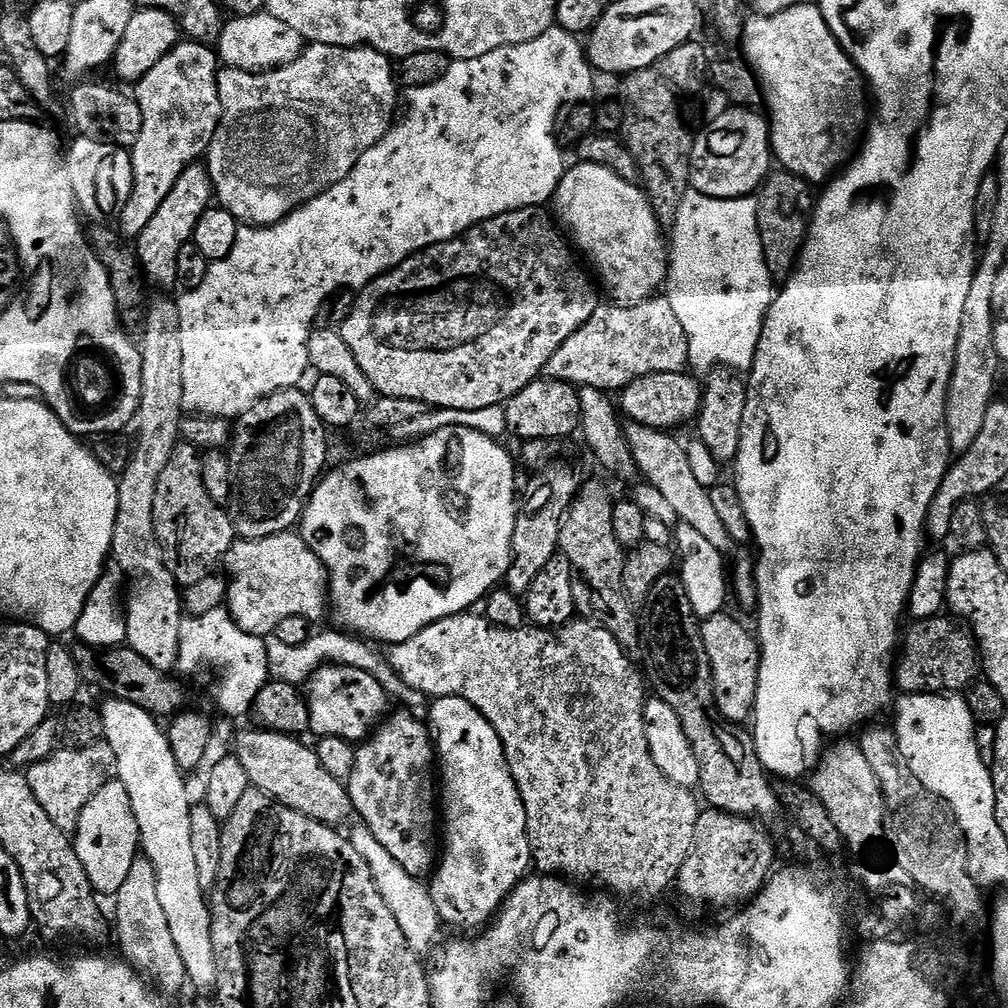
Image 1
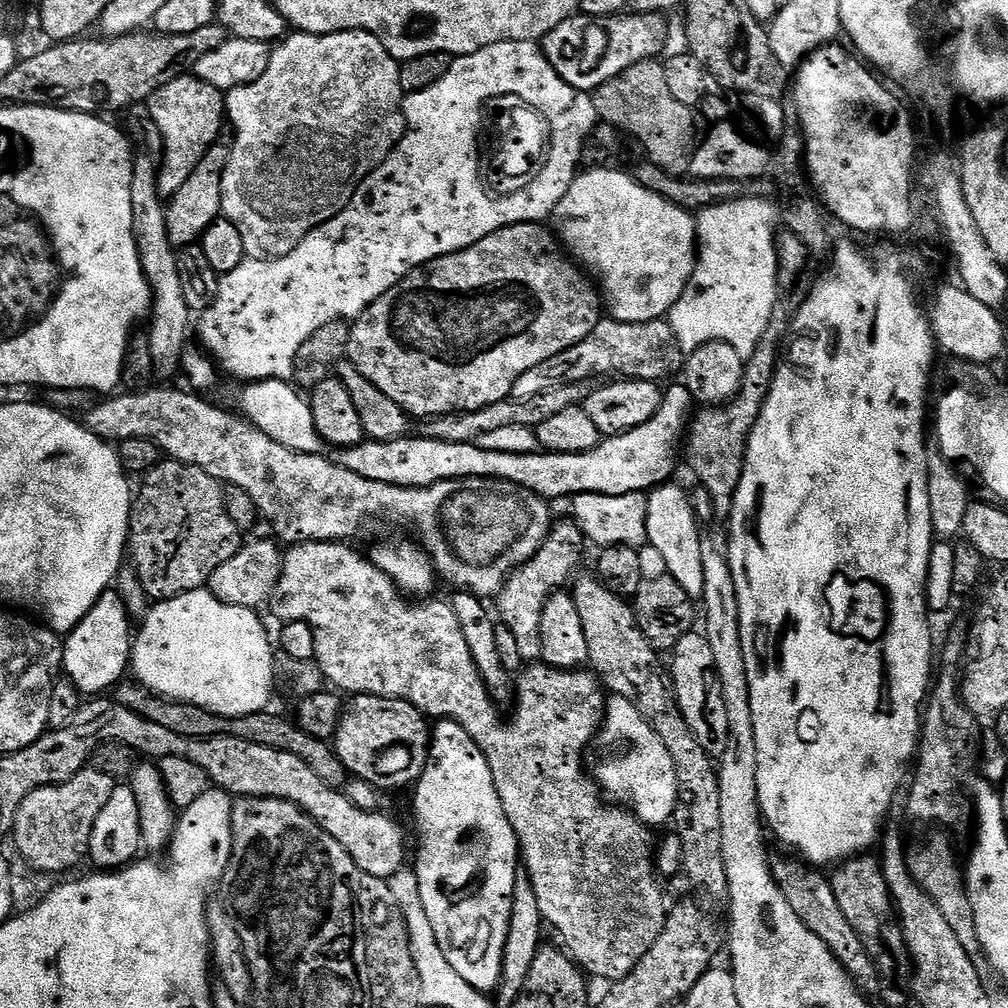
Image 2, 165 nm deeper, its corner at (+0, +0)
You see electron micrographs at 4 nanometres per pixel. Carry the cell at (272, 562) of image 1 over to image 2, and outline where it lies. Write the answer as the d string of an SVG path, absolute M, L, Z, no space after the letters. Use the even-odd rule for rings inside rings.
M344 542L291 545L284 552L284 569L280 575L274 597L277 618L280 619L280 622L289 620L306 622L314 630L314 638L316 639L315 663L322 673L323 679L333 689L339 690L341 693L348 692L347 694L391 696L408 700L418 711L429 718L457 720L464 727L466 734L470 734L470 738L474 738L474 742L478 742L478 750L482 750L482 754L486 754L486 762L490 766L490 774L494 778L494 790L498 790L498 798L502 798L502 810L506 810L506 818L510 818L510 826L514 826L514 834L520 844L522 864L534 886L534 894L538 894L538 908L542 910L545 925L551 931L553 928L564 939L565 945L563 944L563 947L568 955L580 965L589 977L601 976L602 979L608 980L607 982L621 980L623 976L634 970L634 966L638 966L638 962L642 962L646 950L650 950L650 946L654 946L658 934L662 934L662 926L666 926L670 903L668 904L668 896L664 893L663 886L660 885L662 880L656 867L654 840L652 844L653 829L642 823L627 807L605 802L596 781L592 779L591 775L586 774L588 745L595 741L596 733L599 732L600 725L604 722L606 692L601 681L588 670L565 670L536 666L540 668L536 668L532 672L532 700L522 701L520 709L513 714L512 721L509 724L504 724L503 718L500 717L501 709L497 707L491 694L488 693L484 679L478 674L478 666L474 666L470 646L466 646L466 638L462 635L462 626L458 626L458 618L454 618L451 603L444 601L443 604L442 601L436 600L437 598L432 598L427 602L416 602L420 604L408 605L404 601L407 600L405 593L396 587L396 583L386 573L374 567L371 559L365 553L363 556L362 553L355 552L354 549L348 547L352 546Z

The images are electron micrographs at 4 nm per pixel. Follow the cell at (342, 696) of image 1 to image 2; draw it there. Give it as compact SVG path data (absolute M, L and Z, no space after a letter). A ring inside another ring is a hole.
M353 695L347 701L340 717L340 725L334 737L334 747L338 758L355 779L365 780L377 790L384 788L404 788L415 785L424 773L428 761L428 745L432 742L429 717L418 711L408 700L391 696Z

